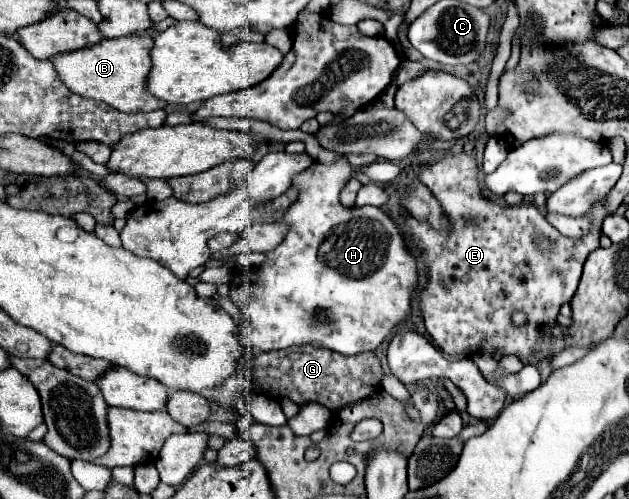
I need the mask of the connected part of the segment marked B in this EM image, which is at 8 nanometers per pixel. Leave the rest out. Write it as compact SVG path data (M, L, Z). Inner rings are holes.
M130 34L116 40L102 38L94 46L52 56L50 60L54 64L58 78L66 84L66 88L70 88L70 92L88 100L106 102L112 108L118 108L120 112L152 112L164 108L166 104L146 92L146 76L152 66L150 48L150 36Z

